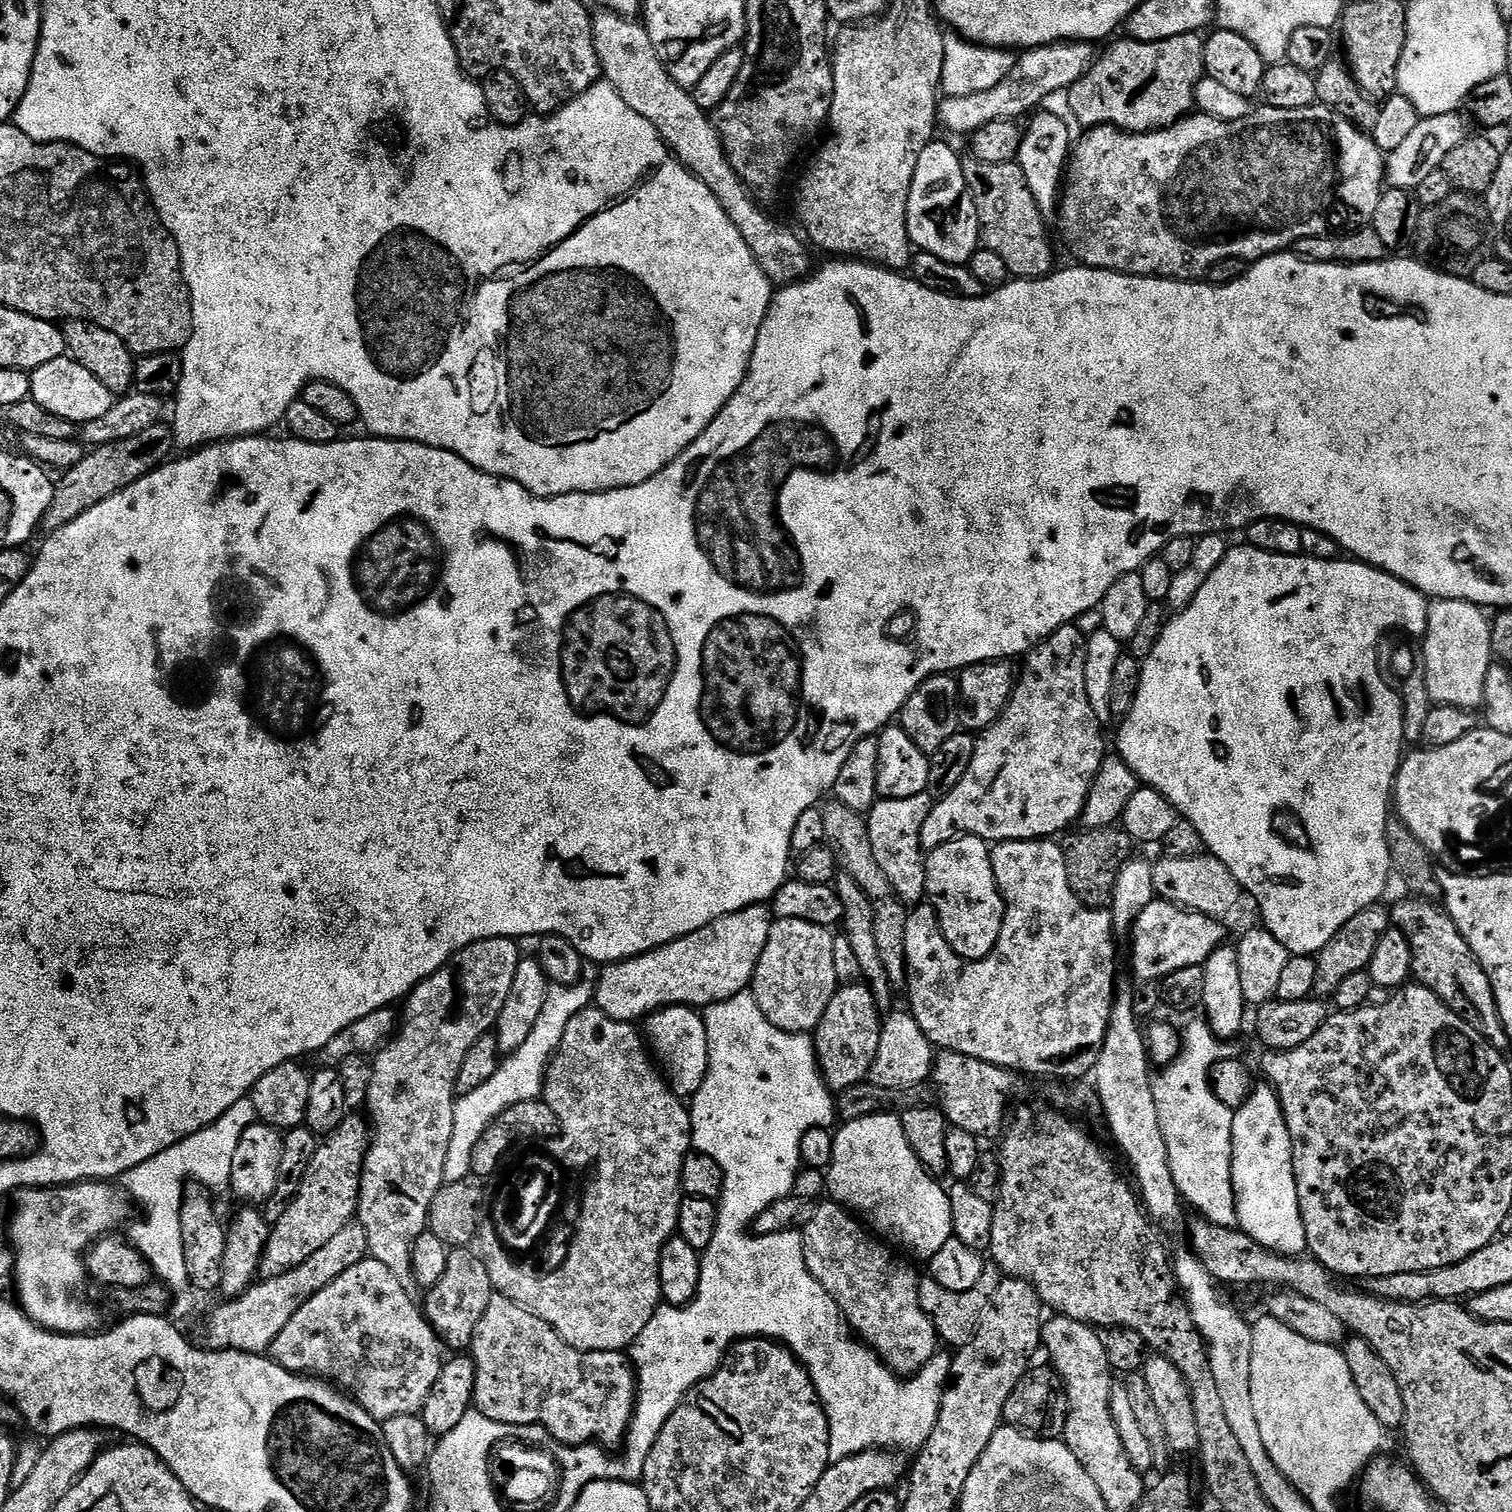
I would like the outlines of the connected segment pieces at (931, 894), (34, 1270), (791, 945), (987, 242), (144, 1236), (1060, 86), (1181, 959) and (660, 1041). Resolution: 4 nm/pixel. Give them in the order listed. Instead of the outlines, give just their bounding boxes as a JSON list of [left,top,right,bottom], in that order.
[[926,836,1004,960],[10,1182,129,1336],[750,918,837,1033],[964,158,1054,278],[123,1099,257,1286],[936,42,1094,138],[1136,898,1225,978],[642,1006,708,1098]]

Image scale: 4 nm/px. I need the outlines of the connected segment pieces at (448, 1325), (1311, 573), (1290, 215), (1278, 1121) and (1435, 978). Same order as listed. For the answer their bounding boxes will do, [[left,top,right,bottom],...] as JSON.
[[422,1247,494,1350],[1115,546,1430,957],[1058,106,1386,282],[1232,1082,1308,1257],[1390,898,1509,1042]]

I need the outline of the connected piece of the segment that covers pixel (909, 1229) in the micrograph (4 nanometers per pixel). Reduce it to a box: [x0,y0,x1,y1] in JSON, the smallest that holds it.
[826,1112,954,1262]

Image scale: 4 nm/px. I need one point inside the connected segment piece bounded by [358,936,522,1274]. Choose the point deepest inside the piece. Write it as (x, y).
(412, 1098)

